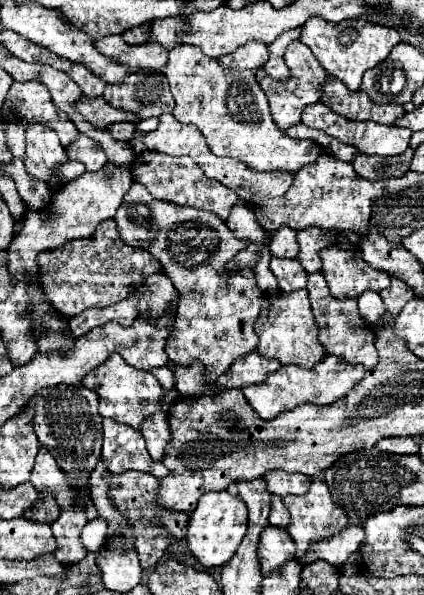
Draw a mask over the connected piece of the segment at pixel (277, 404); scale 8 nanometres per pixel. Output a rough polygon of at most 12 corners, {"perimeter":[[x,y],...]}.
{"perimeter":[[325,355],[313,369],[283,365],[243,389],[261,419],[303,403],[329,405],[365,375]]}

